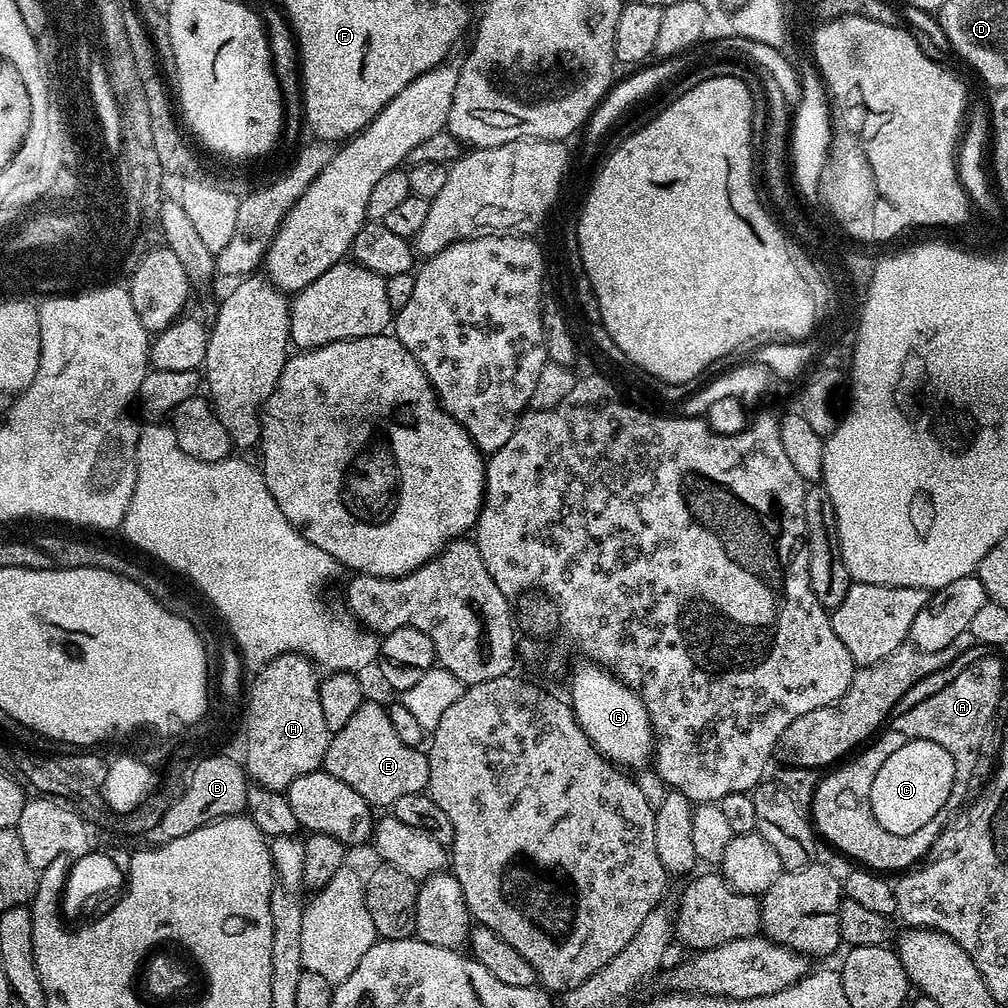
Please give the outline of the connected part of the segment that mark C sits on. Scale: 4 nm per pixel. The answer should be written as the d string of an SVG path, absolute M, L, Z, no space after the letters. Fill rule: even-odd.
M909 740L896 747L894 754L882 762L878 774L874 774L870 786L872 813L890 834L914 834L914 830L922 830L922 826L935 821L953 786L954 758L934 742Z

